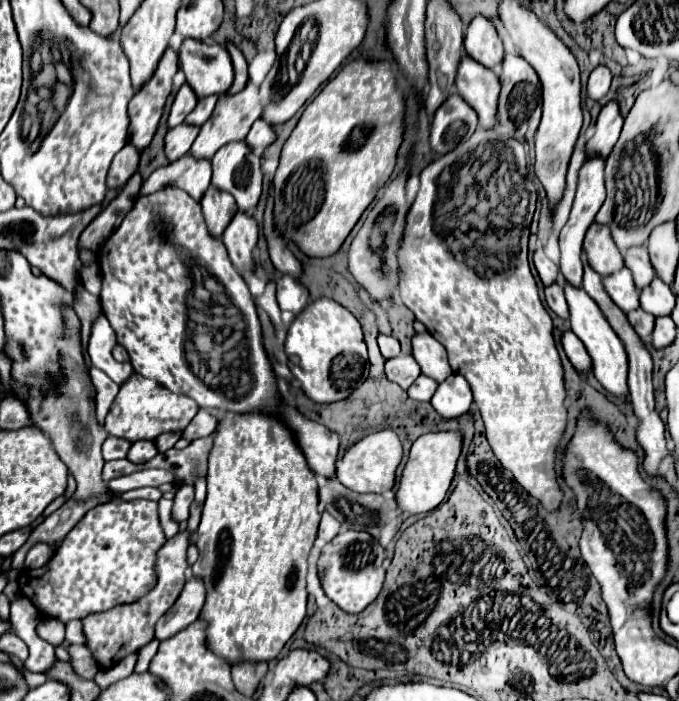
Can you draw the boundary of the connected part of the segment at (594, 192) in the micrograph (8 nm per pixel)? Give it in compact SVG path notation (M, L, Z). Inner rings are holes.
M589 158L583 168L579 170L579 182L577 182L577 196L573 202L573 210L571 216L567 220L567 224L563 226L561 234L559 234L559 248L561 248L561 274L571 280L571 284L581 286L581 278L583 278L583 262L581 262L581 244L583 244L583 236L589 228L589 224L593 222L595 214L599 212L601 204L605 200L605 184L603 184L603 158Z

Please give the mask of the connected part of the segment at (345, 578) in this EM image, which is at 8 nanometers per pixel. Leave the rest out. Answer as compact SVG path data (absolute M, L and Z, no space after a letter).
M355 530L341 532L339 536L335 536L335 540L325 544L321 550L317 562L321 586L337 606L341 606L349 614L357 614L375 600L375 596L383 586L385 580L383 560L385 560L385 550L371 534L355 532Z

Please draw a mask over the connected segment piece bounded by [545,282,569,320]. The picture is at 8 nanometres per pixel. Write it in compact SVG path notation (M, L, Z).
M555 282L553 286L545 288L545 300L547 300L547 306L561 318L567 320L569 316L569 310L567 310L567 302L565 302L565 296L563 296L563 288L559 288L559 284Z

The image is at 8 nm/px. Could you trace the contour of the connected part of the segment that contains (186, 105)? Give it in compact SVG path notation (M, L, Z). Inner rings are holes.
M183 84L175 96L175 102L171 106L171 114L169 114L169 126L175 128L179 124L183 124L185 116L197 106L197 96L195 92L189 88L189 84Z

